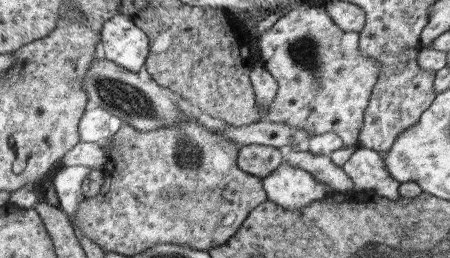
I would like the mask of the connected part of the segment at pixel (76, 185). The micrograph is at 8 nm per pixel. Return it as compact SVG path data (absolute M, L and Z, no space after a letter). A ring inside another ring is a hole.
M83 165L59 166L52 178L58 208L66 214L69 222L73 221L78 205L83 201L85 183L91 168Z

